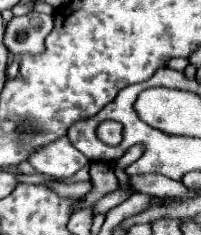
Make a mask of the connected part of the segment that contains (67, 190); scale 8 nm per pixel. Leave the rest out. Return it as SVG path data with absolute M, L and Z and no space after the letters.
M48 182L46 186L50 186L56 194L60 196L70 196L70 198L84 198L90 190L92 190L92 182L76 182L76 184L60 184L60 182Z

